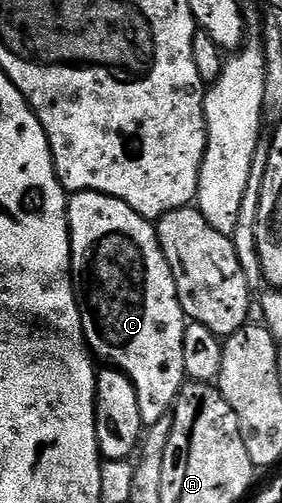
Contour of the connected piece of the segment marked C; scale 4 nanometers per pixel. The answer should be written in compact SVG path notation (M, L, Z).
M92 190L70 195L67 223L71 229L71 272L77 287L79 312L83 316L83 336L96 359L104 358L108 367L121 371L131 381L137 392L141 420L144 427L149 428L174 411L188 381L185 332L189 319L183 311L171 265L159 243L158 229L152 219L133 212L125 200Z

